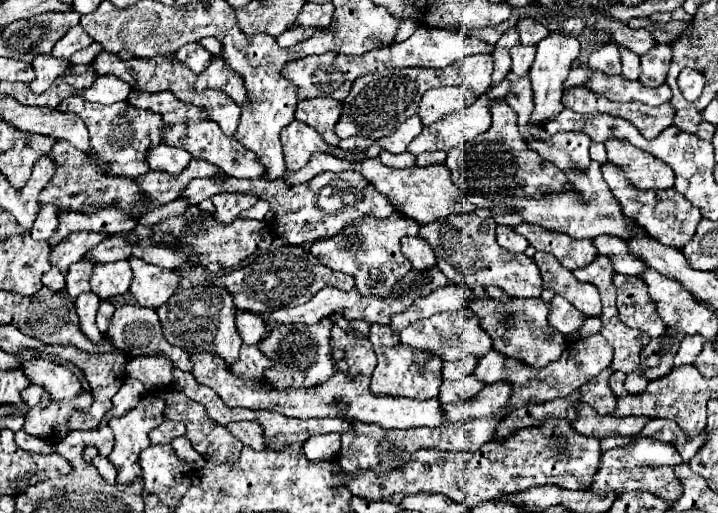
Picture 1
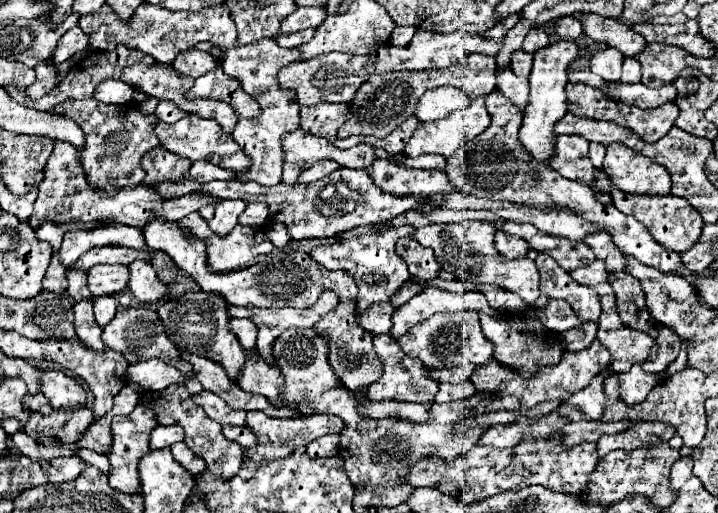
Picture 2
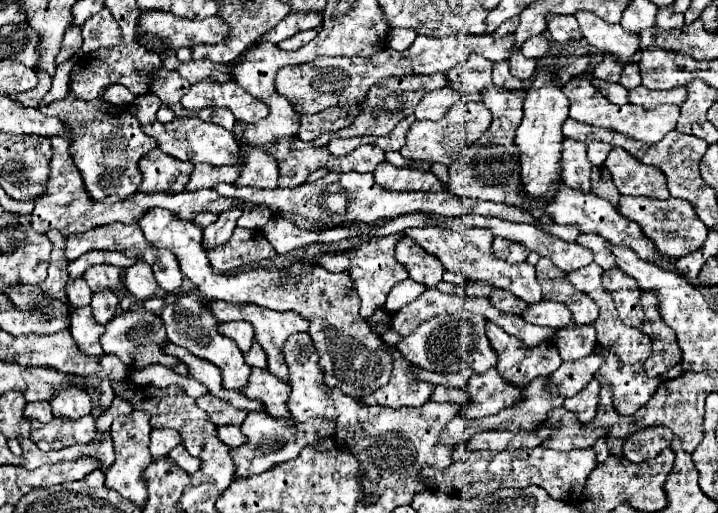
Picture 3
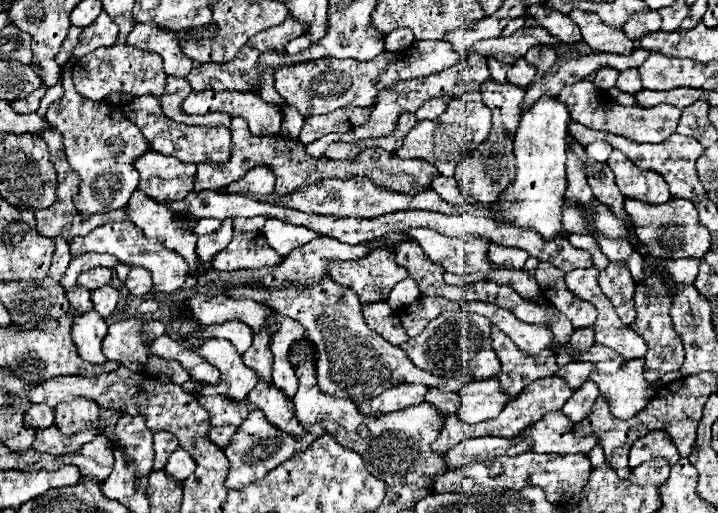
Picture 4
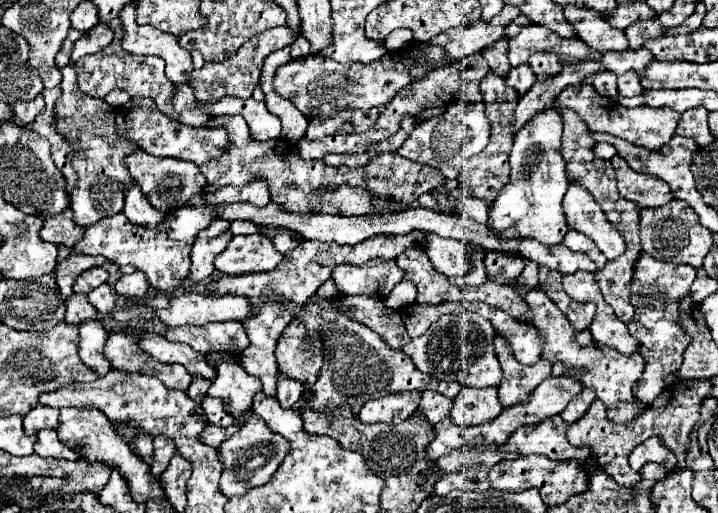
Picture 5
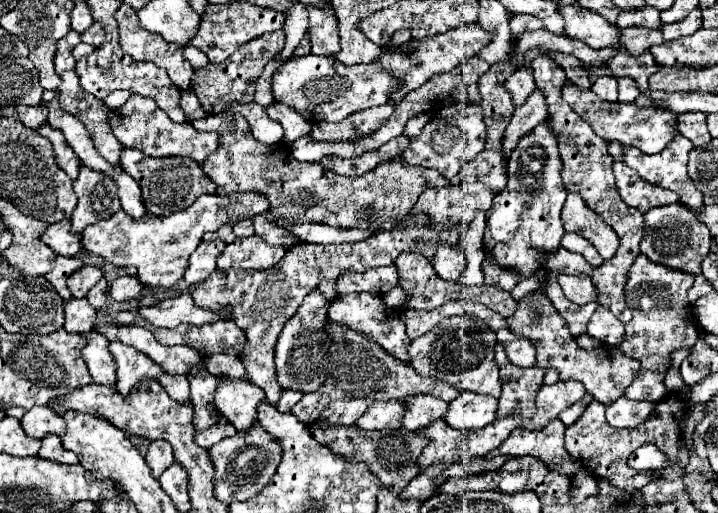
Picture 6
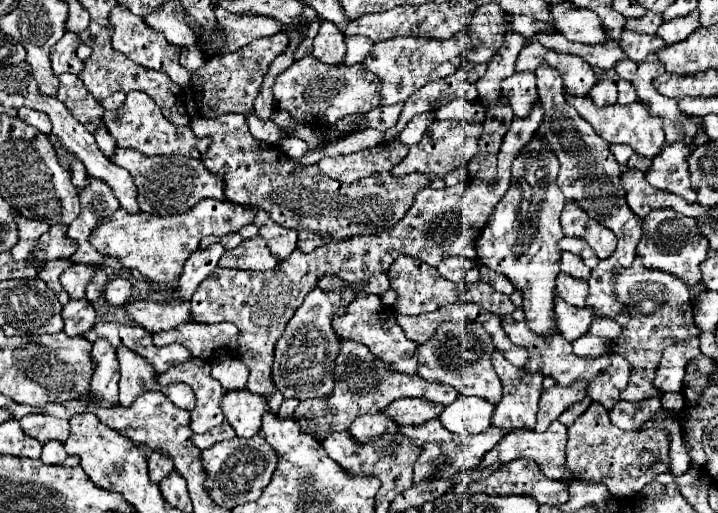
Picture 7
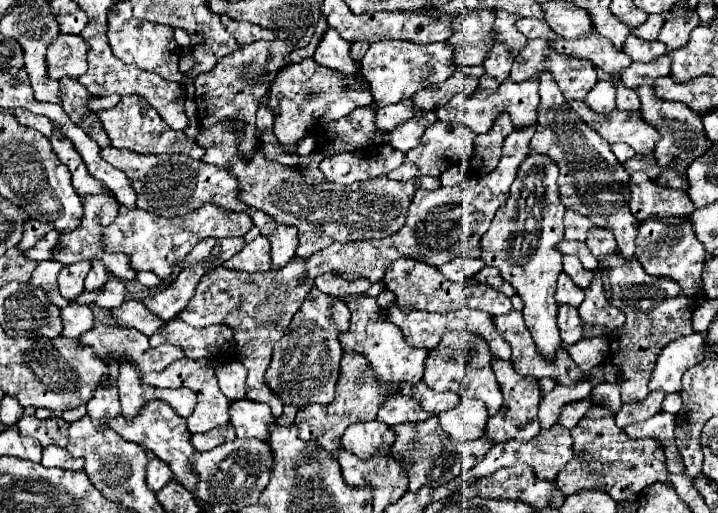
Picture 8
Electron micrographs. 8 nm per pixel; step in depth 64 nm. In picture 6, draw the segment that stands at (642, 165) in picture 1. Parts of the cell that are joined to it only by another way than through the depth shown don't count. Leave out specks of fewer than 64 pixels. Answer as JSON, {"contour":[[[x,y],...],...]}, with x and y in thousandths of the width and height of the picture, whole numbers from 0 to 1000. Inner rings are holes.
{"contour":[[[855,316],[855,339],[858,339],[858,363],[866,382],[866,390],[883,405],[889,405],[894,417],[903,413],[905,405],[914,402],[928,402],[928,398],[950,398],[947,386],[925,370],[914,359],[897,355],[880,327],[875,327],[869,316]]]}

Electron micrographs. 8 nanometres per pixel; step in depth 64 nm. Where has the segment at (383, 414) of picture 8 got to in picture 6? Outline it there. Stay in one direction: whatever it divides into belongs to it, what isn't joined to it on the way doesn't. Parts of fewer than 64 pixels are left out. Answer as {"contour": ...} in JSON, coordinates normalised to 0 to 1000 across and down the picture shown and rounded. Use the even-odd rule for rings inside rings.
{"contour":[[[574,772],[574,776],[563,776],[563,815],[560,827],[568,838],[585,838],[591,830],[596,830],[602,819],[610,819],[618,811],[624,788],[616,780],[607,780],[604,772]]]}

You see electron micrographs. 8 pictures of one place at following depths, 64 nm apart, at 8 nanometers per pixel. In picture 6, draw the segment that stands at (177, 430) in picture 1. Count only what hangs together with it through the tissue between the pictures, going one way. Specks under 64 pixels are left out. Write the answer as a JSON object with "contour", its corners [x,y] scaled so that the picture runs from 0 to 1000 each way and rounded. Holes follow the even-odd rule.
{"contour":[[[217,858],[209,865],[206,873],[206,885],[203,885],[203,901],[212,916],[212,928],[214,932],[223,932],[226,920],[242,904],[242,889],[240,889],[240,873],[234,862],[228,858]]]}

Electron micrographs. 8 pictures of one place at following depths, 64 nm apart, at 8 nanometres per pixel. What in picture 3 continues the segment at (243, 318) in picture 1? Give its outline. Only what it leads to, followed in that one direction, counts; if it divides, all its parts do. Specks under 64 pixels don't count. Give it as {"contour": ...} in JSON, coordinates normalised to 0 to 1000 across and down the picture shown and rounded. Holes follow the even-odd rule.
{"contour":[[[315,628],[315,632],[306,632],[304,647],[309,655],[318,655],[320,663],[326,663],[329,674],[334,678],[334,686],[345,686],[345,678],[351,674],[351,663],[354,663],[351,635],[340,632],[340,628]]]}

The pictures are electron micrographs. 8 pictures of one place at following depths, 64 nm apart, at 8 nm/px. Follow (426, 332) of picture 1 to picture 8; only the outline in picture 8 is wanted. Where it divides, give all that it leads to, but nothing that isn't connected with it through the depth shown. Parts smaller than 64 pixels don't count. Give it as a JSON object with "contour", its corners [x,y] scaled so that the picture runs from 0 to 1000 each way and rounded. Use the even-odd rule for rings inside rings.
{"contour":[[[624,647],[618,663],[613,667],[613,678],[602,686],[602,694],[593,698],[593,717],[591,717],[591,745],[607,760],[630,760],[643,776],[663,776],[677,788],[680,811],[691,811],[699,795],[699,764],[696,752],[691,749],[688,725],[682,717],[685,690],[680,686],[680,674],[674,663],[652,651],[652,647]]]}

